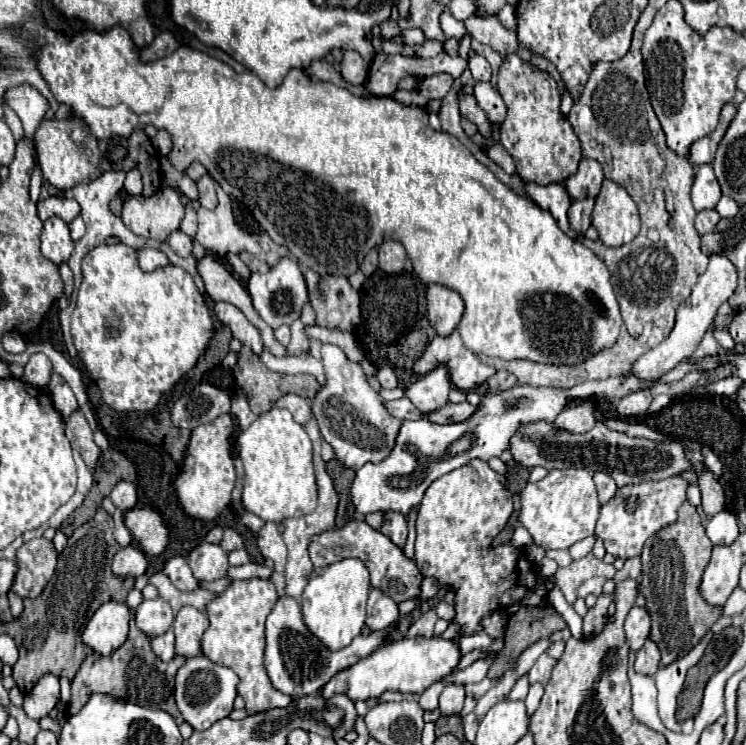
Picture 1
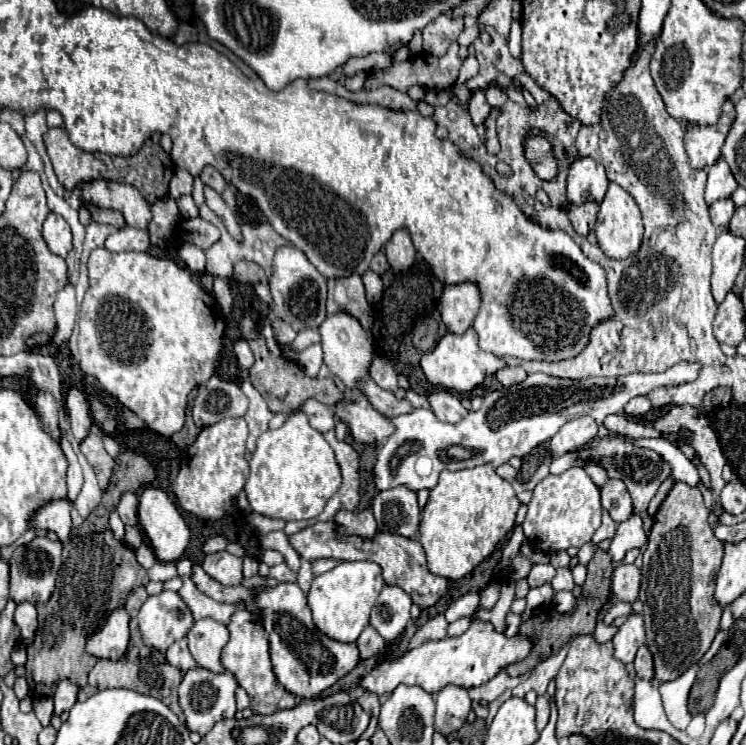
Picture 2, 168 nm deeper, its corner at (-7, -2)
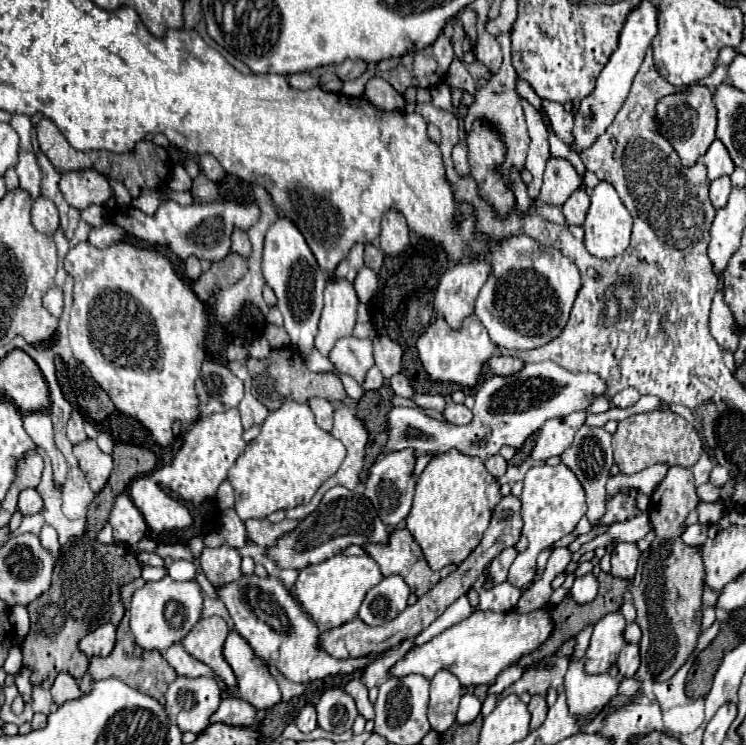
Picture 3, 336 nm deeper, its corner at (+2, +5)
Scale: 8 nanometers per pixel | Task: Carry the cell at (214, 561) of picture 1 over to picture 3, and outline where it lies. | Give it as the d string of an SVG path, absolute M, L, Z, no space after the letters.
M224 543L216 549L206 547L200 557L200 567L202 567L202 573L208 577L208 581L216 589L220 589L222 585L232 583L242 577L240 561L242 561L240 553L234 547Z

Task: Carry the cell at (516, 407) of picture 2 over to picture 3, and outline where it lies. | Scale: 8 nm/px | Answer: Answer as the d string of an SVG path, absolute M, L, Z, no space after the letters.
M552 361L528 363L520 373L510 377L490 377L476 393L476 405L472 409L474 421L466 427L452 423L440 423L422 413L422 409L412 407L392 407L388 413L388 433L390 439L384 453L404 447L414 447L416 457L424 453L444 453L448 449L460 449L462 453L476 455L482 461L490 459L500 451L500 447L510 445L518 449L534 431L538 431L544 421L552 417L564 417L574 411L586 411L590 405L590 395L606 393L606 383L594 373L570 373Z

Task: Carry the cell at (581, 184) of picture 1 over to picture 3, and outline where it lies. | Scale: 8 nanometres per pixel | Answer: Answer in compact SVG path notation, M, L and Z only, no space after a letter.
M550 157L544 171L544 185L540 189L540 195L534 199L534 207L562 205L568 199L568 195L572 195L576 189L592 189L598 181L600 179L594 173L586 173L586 177L580 177L576 169L570 165L570 161Z

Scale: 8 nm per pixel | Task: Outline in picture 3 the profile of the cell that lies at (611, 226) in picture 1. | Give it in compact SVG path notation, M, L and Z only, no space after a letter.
M600 181L594 189L592 189L592 205L588 211L588 217L582 225L584 229L584 245L588 249L590 255L598 257L598 259L612 259L620 253L626 251L626 247L630 245L630 229L632 229L632 217L628 213L628 209L622 205L616 189L606 183Z

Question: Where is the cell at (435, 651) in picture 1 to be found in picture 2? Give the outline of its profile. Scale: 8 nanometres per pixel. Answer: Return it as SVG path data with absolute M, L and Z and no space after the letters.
M473 622L469 630L455 638L427 640L421 646L405 652L395 660L385 660L375 666L367 676L361 678L361 688L373 694L391 694L399 684L421 686L425 692L439 692L447 684L471 688L481 686L491 680L501 668L525 658L531 650L531 642L525 636L507 638L501 632L493 630L491 622Z

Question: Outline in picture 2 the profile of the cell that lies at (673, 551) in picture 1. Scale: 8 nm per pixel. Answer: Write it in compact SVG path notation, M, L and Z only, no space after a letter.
M675 482L673 490L667 494L659 512L655 514L653 528L649 534L647 550L643 554L643 586L639 600L643 602L643 618L647 628L647 646L655 660L655 678L661 682L675 680L689 666L697 664L701 656L711 646L717 630L723 608L715 602L715 576L721 566L723 544L715 538L713 528L709 524L709 510L703 504L703 496L699 488L687 486L685 482Z

